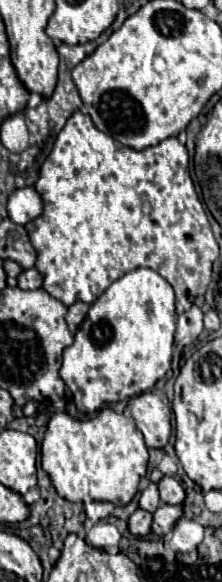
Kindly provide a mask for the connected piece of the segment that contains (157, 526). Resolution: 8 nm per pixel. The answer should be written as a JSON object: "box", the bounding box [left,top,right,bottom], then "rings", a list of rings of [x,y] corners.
{"box":[153,503,183,537],"rings":[[[161,503],[159,509],[153,513],[153,533],[159,535],[159,537],[167,535],[181,515],[183,515],[183,507],[181,505]]]}

